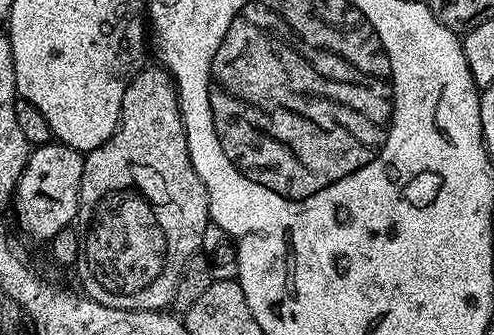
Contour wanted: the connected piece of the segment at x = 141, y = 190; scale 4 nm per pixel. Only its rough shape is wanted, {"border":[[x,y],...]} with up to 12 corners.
{"border":[[133,74],[84,154],[75,272],[169,307],[211,229],[177,86]]}

